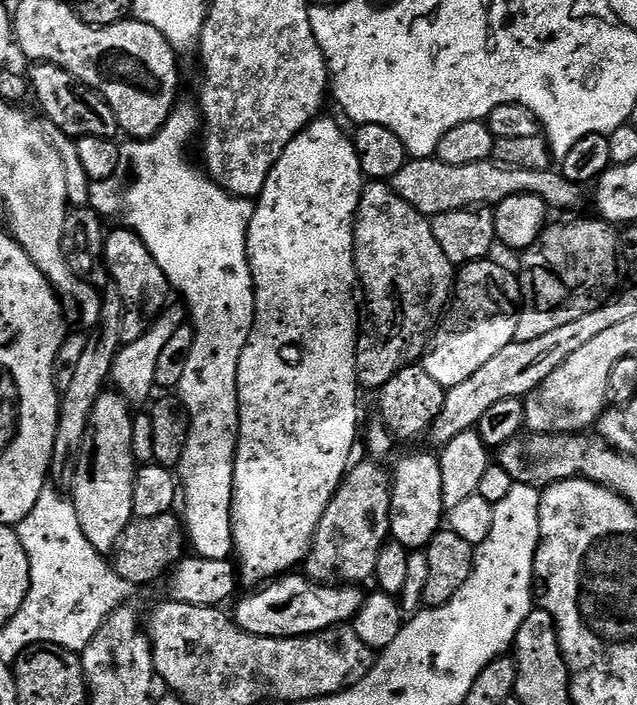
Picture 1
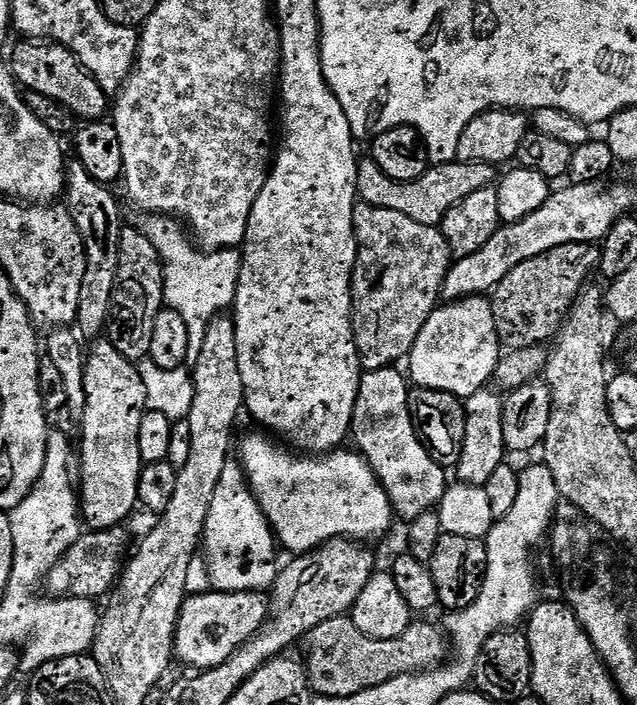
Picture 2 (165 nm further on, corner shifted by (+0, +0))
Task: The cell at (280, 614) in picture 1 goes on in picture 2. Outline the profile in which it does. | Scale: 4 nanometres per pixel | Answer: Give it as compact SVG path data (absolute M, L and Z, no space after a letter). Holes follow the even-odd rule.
M207 590L196 595L189 595L180 607L180 617L176 623L176 638L174 641L174 656L177 661L189 664L192 670L217 668L226 662L238 649L255 634L264 621L268 619L270 604L259 592L218 592Z

